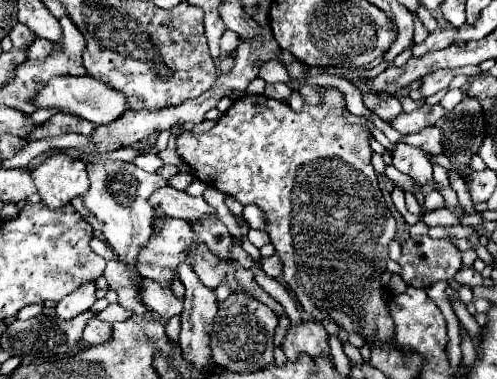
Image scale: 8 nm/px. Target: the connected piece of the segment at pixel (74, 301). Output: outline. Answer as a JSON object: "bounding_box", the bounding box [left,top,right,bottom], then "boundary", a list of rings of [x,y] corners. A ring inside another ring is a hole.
{"bounding_box":[55,282,97,320],"boundary":[[[87,282],[79,290],[71,292],[69,296],[65,296],[55,308],[57,316],[63,318],[63,320],[71,320],[71,318],[87,312],[95,302],[95,290],[97,290],[95,282]]]}

